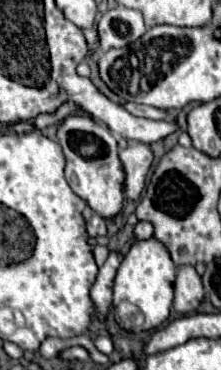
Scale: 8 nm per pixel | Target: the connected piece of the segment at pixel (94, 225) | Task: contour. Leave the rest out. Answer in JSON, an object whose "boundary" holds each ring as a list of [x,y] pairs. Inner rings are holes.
{"boundary":[[[93,215],[93,217],[87,221],[87,233],[89,233],[91,237],[107,235],[107,225],[105,225],[105,221],[103,221],[99,215]]]}

